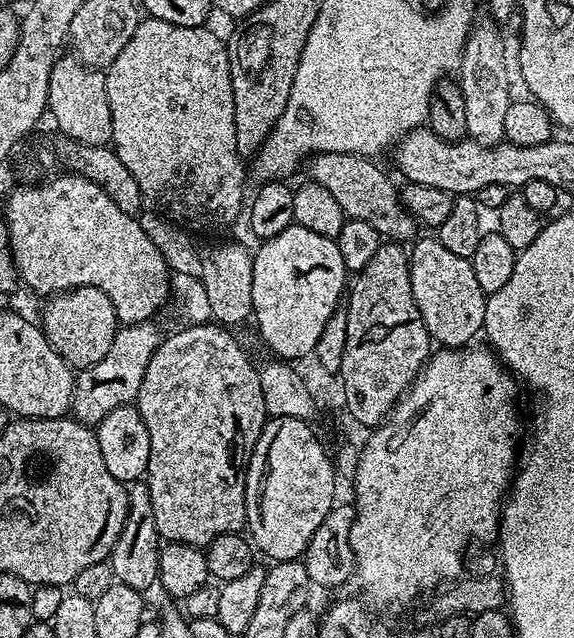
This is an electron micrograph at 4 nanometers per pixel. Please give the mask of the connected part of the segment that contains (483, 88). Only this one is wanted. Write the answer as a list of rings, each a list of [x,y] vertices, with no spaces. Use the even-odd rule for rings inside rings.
[[[481,16],[472,23],[457,71],[457,82],[465,102],[467,136],[482,146],[495,146],[504,141],[506,111],[513,101],[513,94],[505,44],[495,26],[497,24],[490,17],[487,18]]]

